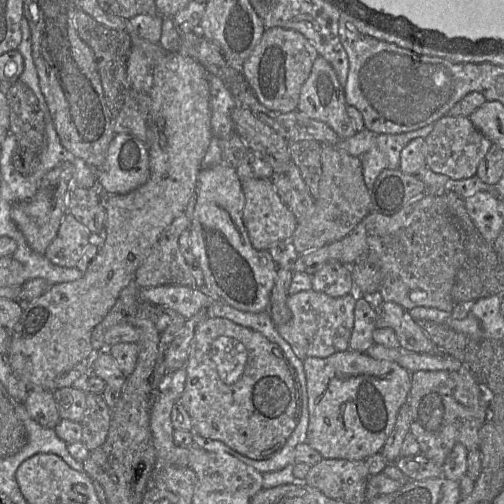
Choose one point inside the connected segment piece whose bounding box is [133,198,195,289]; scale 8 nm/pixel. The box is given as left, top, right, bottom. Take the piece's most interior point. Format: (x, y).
(165, 265)

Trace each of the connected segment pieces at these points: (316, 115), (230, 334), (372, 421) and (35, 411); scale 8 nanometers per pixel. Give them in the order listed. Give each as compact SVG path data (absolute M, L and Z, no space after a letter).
M318 56L313 63L309 77L301 88L297 109L311 119L326 123L342 140L357 133L352 119L348 116L347 105L344 89L335 70L327 60Z
M206 317L195 326L185 364L186 383L177 403L187 411L192 431L219 440L231 449L255 460L278 452L301 417L301 386L296 371L281 348L261 333L226 318Z
M348 349L327 358L303 360L306 376L309 424L307 443L326 459L366 460L381 452L395 425L399 409L409 403L411 373L396 361L376 360L367 353Z
M30 388L23 405L31 418L43 427L54 429L61 420L53 392L50 390Z

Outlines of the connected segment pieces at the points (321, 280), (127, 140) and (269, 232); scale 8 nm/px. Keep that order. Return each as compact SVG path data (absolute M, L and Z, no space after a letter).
M338 262L325 264L312 276L312 291L332 298L342 298L355 293L350 267Z
M117 133L109 144L96 185L104 194L127 194L142 186L149 177L149 152L145 142Z
M249 179L241 181L245 196L243 222L252 246L256 250L267 250L275 243L289 243L298 221L277 193L272 179Z

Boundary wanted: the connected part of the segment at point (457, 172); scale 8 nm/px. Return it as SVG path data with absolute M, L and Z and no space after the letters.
M445 115L434 124L434 130L425 138L426 166L434 173L447 176L450 180L468 179L476 175L478 165L489 151L492 142L479 132L469 117Z

